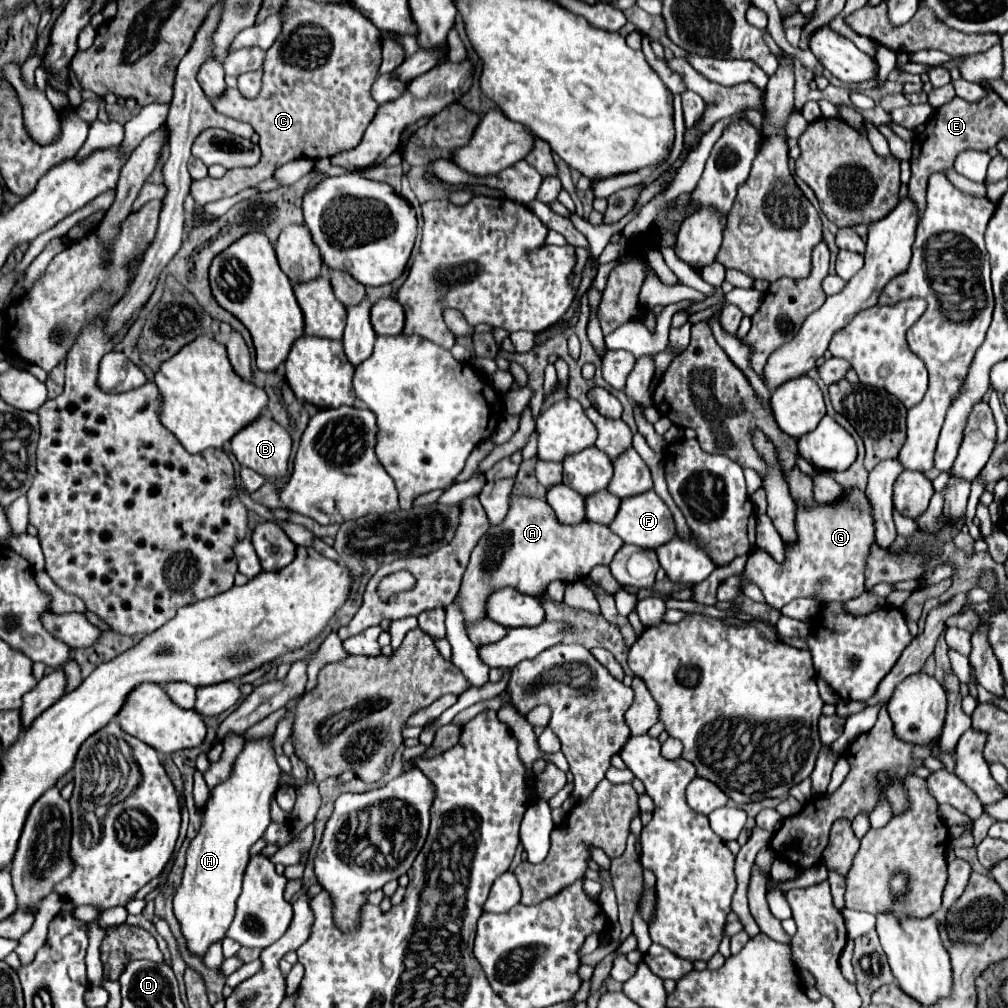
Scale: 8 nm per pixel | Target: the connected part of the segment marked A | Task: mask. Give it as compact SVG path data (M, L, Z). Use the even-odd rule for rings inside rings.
M514 498L506 518L490 526L472 550L470 564L462 576L460 592L454 604L460 604L466 624L486 618L486 604L492 592L500 588L514 588L522 594L544 594L554 580L576 582L584 580L598 564L610 564L614 554L622 548L622 540L602 524L584 520L576 526L566 526L556 520L552 508L534 498Z

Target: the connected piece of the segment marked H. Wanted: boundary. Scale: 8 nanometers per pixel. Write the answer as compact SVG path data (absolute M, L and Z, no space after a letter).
M272 738L250 740L250 742L244 742L244 750L236 758L228 780L224 780L222 784L218 784L210 792L212 798L204 808L202 828L188 848L184 878L182 878L182 884L174 896L174 914L180 920L182 934L186 936L188 948L194 954L200 954L200 956L206 954L206 950L212 942L224 938L230 922L234 920L236 900L240 896L240 886L242 886L242 874L244 874L246 864L250 860L248 850L256 840L260 840L260 836L264 834L264 830L270 824L270 798L278 790L280 772L282 770L278 768L278 764L274 760L274 752L272 752Z

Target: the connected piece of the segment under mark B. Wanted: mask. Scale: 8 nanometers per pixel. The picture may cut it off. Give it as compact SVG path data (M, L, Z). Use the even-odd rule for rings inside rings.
M268 414L262 416L262 420L256 420L248 428L244 428L244 432L238 432L236 438L232 438L232 454L236 456L236 460L242 466L252 468L254 472L266 476L268 480L280 480L282 476L286 476L290 448L292 440L288 432L282 426L278 426Z

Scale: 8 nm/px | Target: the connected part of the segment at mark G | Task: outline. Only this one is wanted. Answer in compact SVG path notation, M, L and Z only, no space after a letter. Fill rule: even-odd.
M848 488L844 494L836 504L796 504L796 544L784 544L784 562L776 562L764 548L754 548L744 574L720 584L718 600L732 602L742 594L742 582L756 584L766 602L776 610L794 598L820 596L822 600L848 602L860 596L864 592L864 572L876 532L872 504L868 504L866 492L860 488Z

